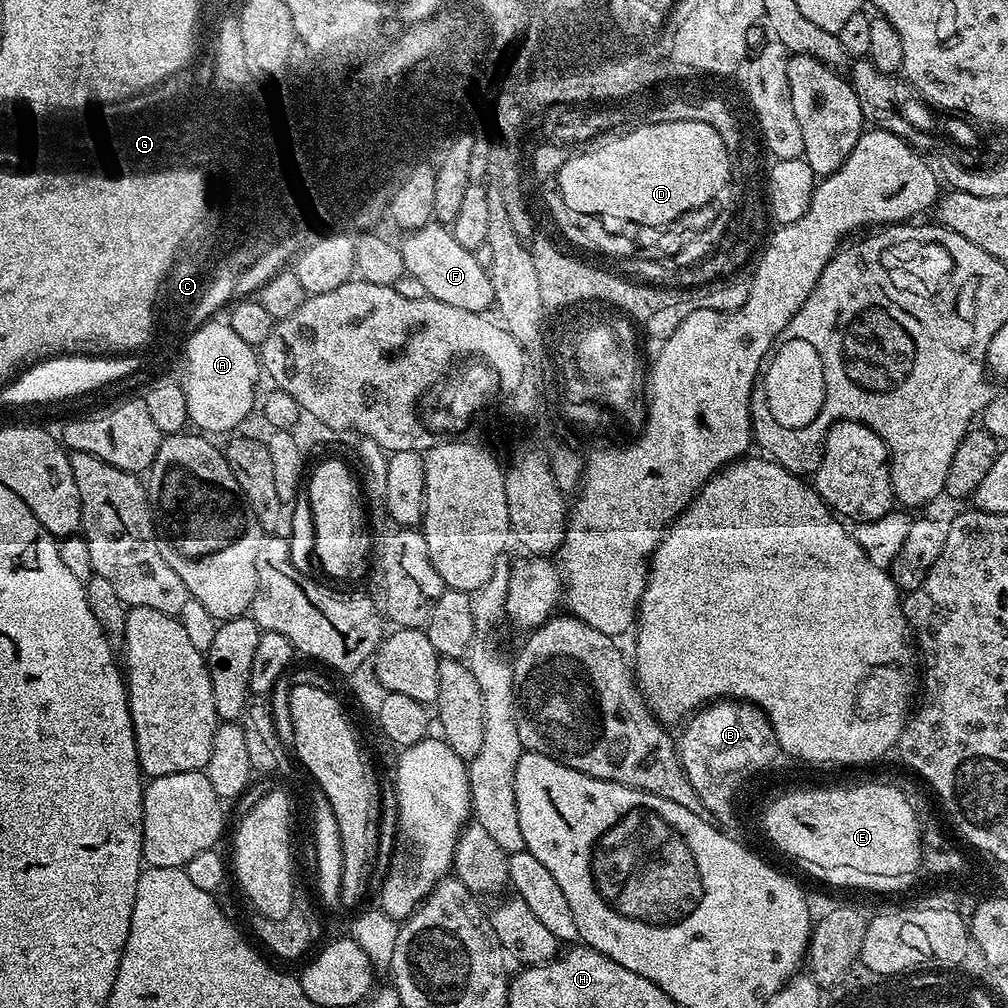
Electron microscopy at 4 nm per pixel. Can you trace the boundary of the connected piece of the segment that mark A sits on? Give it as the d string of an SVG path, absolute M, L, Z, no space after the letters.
M209 320L191 332L186 338L180 354L180 369L177 372L184 380L178 384L186 398L189 423L201 433L215 436L220 432L231 433L252 410L256 396L256 384L262 376L262 365L255 347L248 344L234 332L227 321Z

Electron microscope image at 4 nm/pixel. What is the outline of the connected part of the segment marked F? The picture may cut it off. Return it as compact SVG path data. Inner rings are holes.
M429 222L422 227L409 231L398 247L405 263L405 273L413 275L422 282L438 302L450 302L458 310L470 310L481 314L487 313L494 304L492 280L488 270L478 266L473 249L458 246L451 231L439 222Z

